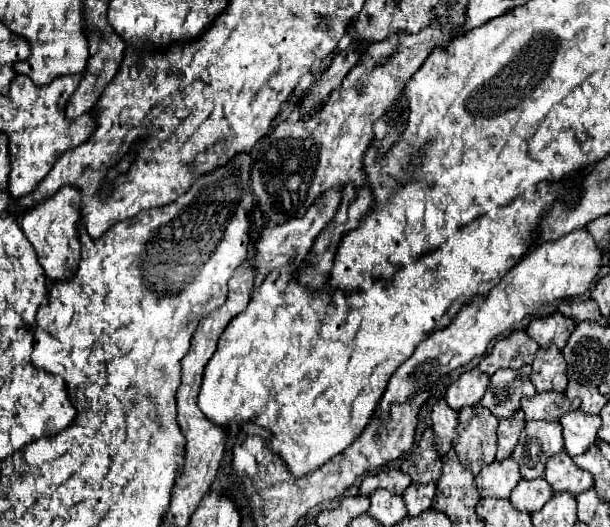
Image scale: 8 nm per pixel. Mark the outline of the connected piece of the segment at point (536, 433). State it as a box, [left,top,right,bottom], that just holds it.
[512,422,564,480]

